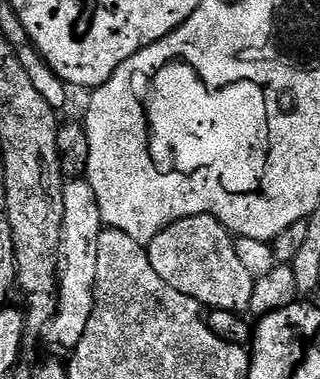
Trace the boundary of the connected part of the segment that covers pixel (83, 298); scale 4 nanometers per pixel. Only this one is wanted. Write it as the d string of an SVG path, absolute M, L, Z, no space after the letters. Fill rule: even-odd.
M70 179L63 190L63 226L61 227L61 258L57 277L57 312L44 333L44 343L72 350L83 338L93 313L95 265L99 263L99 234L103 230L95 190L88 179Z

